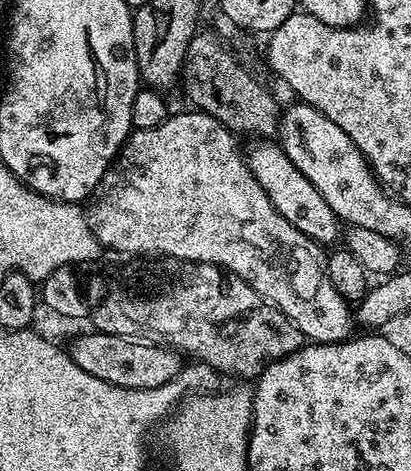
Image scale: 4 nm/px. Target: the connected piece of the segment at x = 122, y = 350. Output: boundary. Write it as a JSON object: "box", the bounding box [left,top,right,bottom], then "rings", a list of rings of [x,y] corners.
{"box":[70,331,181,388],"rings":[[[87,331],[73,338],[70,355],[74,362],[78,362],[78,366],[82,366],[82,370],[86,370],[86,374],[94,374],[94,378],[102,378],[102,382],[127,388],[149,388],[170,382],[180,372],[181,353],[167,346],[130,340],[127,336]]]}

